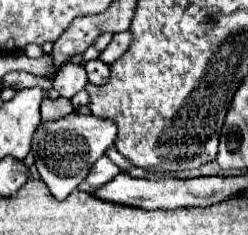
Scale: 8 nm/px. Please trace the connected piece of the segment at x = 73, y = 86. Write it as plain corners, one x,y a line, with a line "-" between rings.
66,62
54,76
54,90
64,98
72,98
80,90
84,90
86,84
88,84
88,78
82,64

